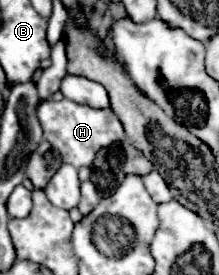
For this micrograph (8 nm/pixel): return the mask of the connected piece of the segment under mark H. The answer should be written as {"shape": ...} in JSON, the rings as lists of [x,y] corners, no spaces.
{"shape":[[[68,98],[56,102],[56,100],[42,100],[38,106],[38,120],[44,130],[44,140],[52,144],[54,150],[58,150],[62,162],[72,164],[76,168],[92,166],[92,160],[96,152],[104,146],[110,146],[114,142],[120,142],[124,138],[124,128],[118,120],[118,116],[106,108],[96,110],[84,104],[76,104]]]}

